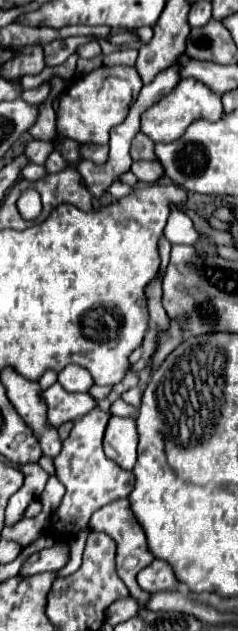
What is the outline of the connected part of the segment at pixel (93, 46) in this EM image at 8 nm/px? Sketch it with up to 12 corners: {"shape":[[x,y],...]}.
{"shape":[[96,41],[76,49],[79,57],[94,59],[102,55]]}

